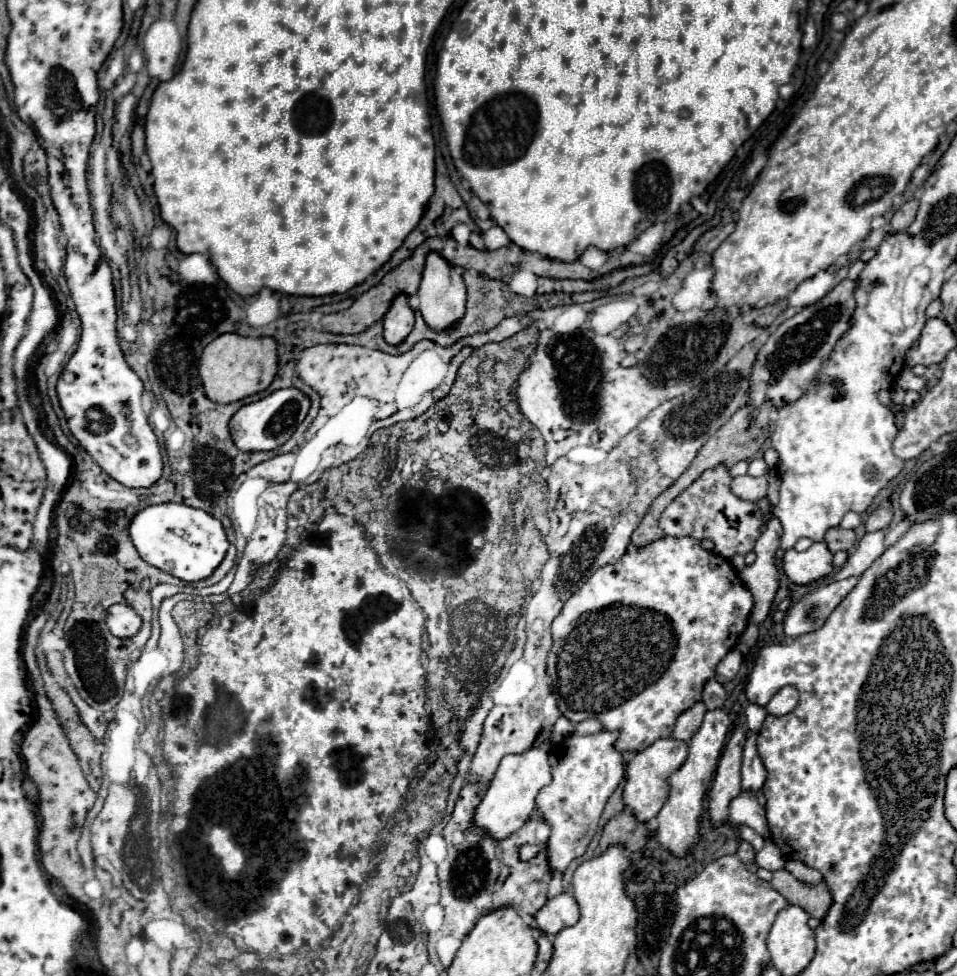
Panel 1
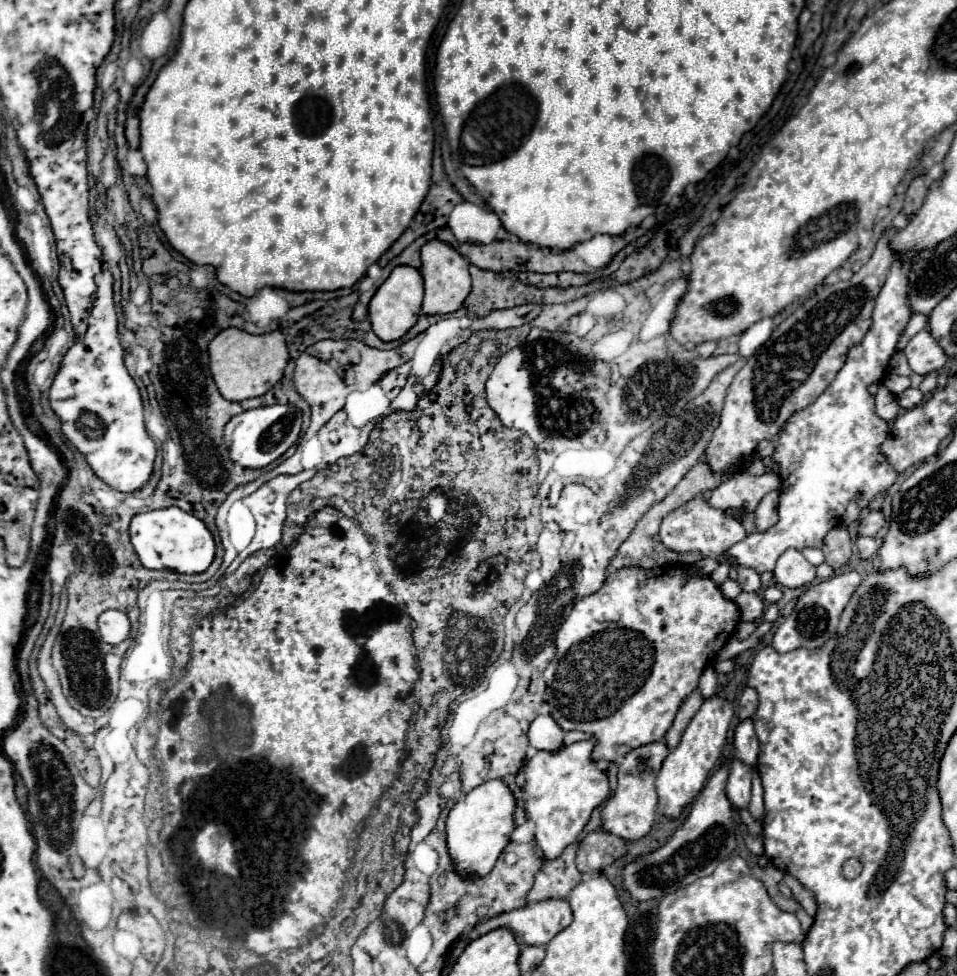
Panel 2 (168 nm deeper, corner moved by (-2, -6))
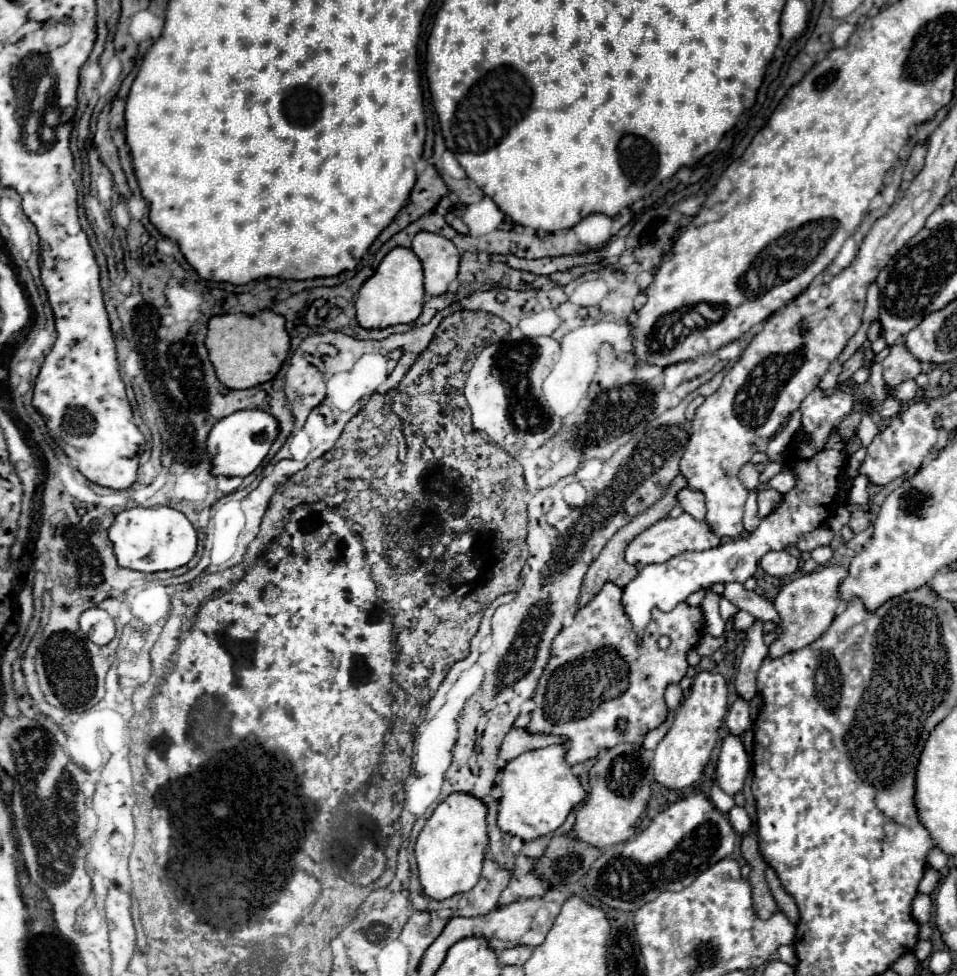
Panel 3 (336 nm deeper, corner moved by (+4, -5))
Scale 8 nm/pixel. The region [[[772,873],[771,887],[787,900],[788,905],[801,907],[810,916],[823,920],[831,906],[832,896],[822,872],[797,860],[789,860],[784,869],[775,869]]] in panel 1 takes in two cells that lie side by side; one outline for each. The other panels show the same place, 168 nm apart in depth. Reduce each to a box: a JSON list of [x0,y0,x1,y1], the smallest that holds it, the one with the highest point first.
[[784,860,824,886],[771,869,832,920]]

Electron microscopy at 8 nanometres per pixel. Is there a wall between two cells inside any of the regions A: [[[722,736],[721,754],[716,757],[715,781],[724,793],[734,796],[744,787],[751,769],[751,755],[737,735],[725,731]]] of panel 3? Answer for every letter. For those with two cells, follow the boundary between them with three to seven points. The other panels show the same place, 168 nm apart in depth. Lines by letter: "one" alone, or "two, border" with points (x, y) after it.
A: one

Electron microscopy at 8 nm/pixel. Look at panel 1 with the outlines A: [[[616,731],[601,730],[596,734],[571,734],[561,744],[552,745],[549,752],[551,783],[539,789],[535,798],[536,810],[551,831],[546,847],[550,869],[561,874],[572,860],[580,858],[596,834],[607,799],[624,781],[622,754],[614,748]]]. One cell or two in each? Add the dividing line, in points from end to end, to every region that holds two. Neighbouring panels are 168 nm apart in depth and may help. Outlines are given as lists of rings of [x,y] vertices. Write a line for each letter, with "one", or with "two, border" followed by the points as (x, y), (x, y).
A: one

